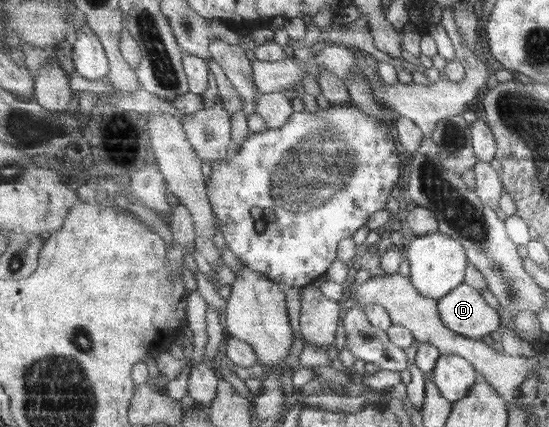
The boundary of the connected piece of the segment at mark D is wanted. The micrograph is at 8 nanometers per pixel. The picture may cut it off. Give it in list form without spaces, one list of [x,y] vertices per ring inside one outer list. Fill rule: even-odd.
[[[466,283],[439,300],[439,312],[448,329],[470,339],[488,338],[500,329],[499,311],[486,303],[479,289]]]

